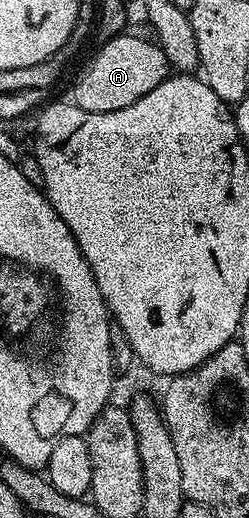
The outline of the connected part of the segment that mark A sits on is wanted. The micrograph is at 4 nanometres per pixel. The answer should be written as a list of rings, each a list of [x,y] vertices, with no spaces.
[[[123,32],[118,37],[107,38],[101,43],[98,55],[91,60],[90,67],[74,86],[74,105],[97,114],[116,112],[120,108],[128,108],[128,104],[136,104],[140,96],[148,96],[156,84],[168,77],[168,63],[157,41],[149,37],[137,38],[130,33]]]

